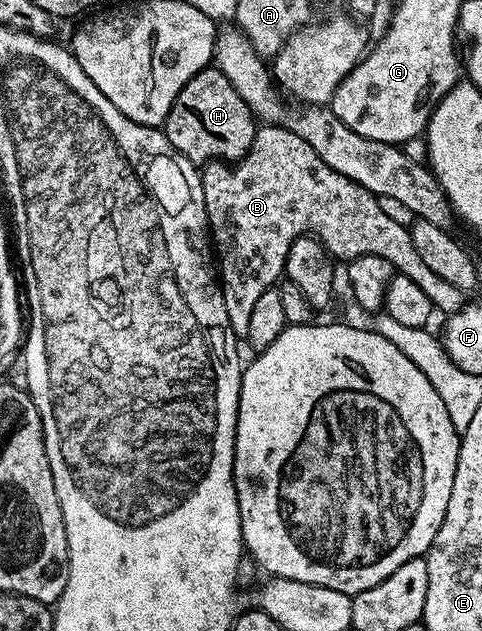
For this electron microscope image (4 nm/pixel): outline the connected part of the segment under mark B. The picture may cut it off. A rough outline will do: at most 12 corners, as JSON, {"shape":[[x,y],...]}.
{"shape":[[289,128],[199,173],[226,318],[247,337],[299,236],[386,258],[457,312],[411,231]]}

